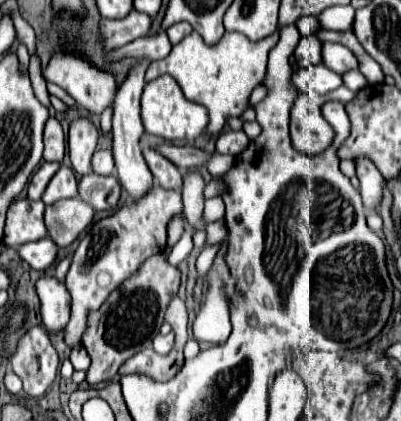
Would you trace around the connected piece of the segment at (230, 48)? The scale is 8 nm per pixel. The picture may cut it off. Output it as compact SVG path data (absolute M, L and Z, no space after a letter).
M192 31L178 45L172 47L168 57L150 63L146 71L146 83L166 73L172 75L186 99L200 103L208 109L208 125L202 135L210 139L212 135L218 135L224 129L230 117L240 117L248 109L248 99L252 89L262 85L266 79L268 53L276 43L278 43L278 33L258 43L250 43L250 39L238 33L224 33L218 43L206 45L202 37L196 31Z

